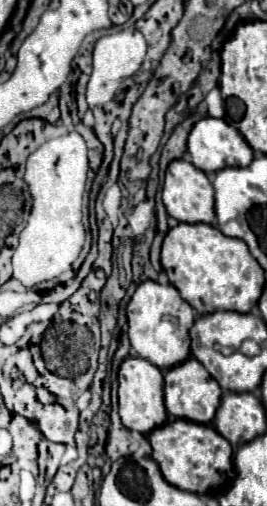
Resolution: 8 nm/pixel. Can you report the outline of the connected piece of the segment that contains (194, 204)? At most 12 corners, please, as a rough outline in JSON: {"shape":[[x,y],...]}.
{"shape":[[169,165],[163,203],[179,223],[213,223],[213,185],[201,169]]}

